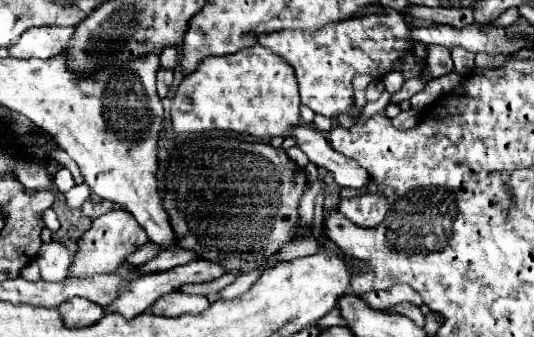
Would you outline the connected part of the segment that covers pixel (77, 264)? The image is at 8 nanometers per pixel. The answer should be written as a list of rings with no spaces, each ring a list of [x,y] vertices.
[[[112,210],[100,218],[96,218],[80,238],[78,238],[78,250],[70,264],[70,276],[94,276],[94,274],[118,274],[120,266],[126,264],[128,256],[134,254],[140,246],[148,242],[148,236],[144,228],[130,216],[126,210]]]

